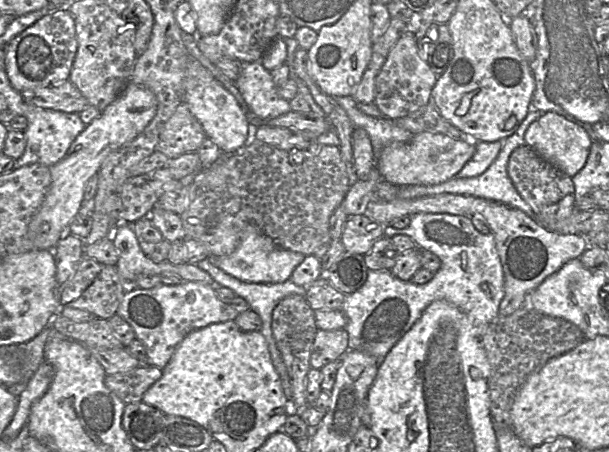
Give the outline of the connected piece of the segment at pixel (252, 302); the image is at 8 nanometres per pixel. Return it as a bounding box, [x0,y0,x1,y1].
[197,258,306,405]

